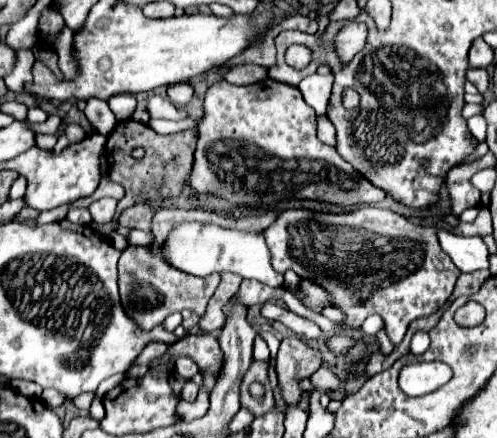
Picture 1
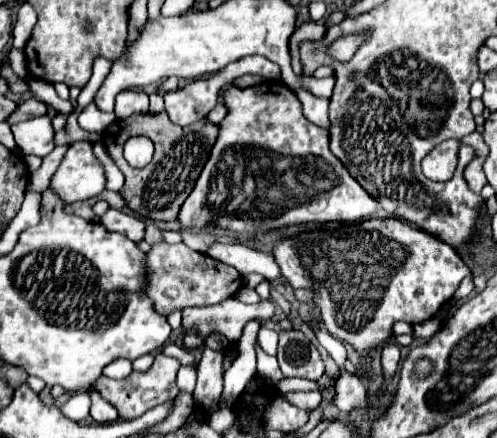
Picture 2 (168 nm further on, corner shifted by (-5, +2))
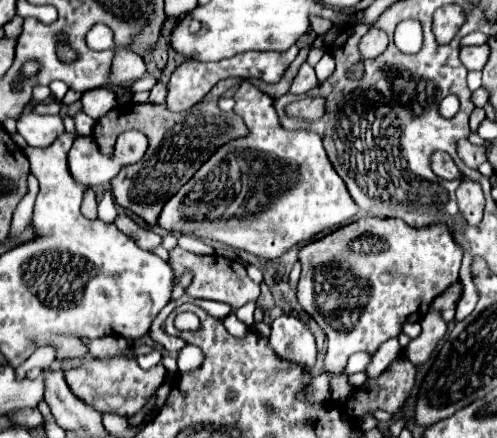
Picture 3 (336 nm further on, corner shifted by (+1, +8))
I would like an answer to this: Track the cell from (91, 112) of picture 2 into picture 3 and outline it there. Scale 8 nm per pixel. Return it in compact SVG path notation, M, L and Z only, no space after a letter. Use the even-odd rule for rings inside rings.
M114 48L116 50L116 56L112 60L112 76L108 76L108 88L112 86L118 86L122 82L134 82L138 80L144 72L146 72L146 66L142 62L142 58L132 52L132 48Z

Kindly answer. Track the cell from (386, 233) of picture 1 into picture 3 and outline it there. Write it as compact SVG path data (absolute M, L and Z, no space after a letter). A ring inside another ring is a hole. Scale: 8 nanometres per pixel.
M368 216L308 242L300 248L298 260L302 264L302 274L296 290L298 302L316 320L328 338L324 370L334 374L330 382L330 394L332 398L350 398L354 388L346 382L346 376L340 374L346 366L348 356L354 352L374 354L382 342L400 334L402 322L410 318L412 322L418 322L420 316L428 312L432 300L458 280L462 250L454 242L446 224L412 228L400 218Z

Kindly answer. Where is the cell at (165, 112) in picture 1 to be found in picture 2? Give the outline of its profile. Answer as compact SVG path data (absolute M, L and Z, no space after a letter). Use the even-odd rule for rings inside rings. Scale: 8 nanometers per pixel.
M248 56L248 58L240 58L228 66L224 66L222 70L218 70L216 74L208 76L208 78L202 78L202 80L194 80L194 82L188 82L184 88L178 88L174 92L168 92L164 94L164 100L166 100L166 112L170 116L170 120L174 124L180 124L180 126L190 126L202 118L208 116L208 112L216 106L216 100L220 96L220 92L224 88L228 88L236 78L244 76L244 74L258 74L258 76L264 76L264 78L278 78L280 76L280 70L278 66L274 66L274 62L270 62L268 58L264 56Z

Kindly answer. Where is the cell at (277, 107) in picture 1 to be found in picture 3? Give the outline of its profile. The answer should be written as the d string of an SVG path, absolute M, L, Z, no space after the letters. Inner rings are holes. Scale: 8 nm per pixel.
M244 80L240 88L234 92L234 100L236 100L234 112L248 126L248 136L220 146L200 166L196 176L192 176L192 180L188 180L188 184L184 184L180 192L176 192L164 206L158 218L160 228L176 236L192 234L198 238L218 240L228 246L252 252L254 256L272 260L282 256L294 244L312 240L324 228L334 228L340 226L340 222L348 222L354 216L354 212L358 212L352 196L346 190L344 180L332 168L322 148L322 140L316 132L286 130L280 124L274 100L268 94L260 92L248 80Z

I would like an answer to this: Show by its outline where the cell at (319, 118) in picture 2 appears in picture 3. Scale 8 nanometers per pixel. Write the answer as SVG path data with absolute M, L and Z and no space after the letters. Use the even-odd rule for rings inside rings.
M304 62L300 66L300 70L298 70L298 76L294 78L294 82L290 86L290 92L292 94L306 94L306 92L310 92L316 86L318 86L318 80L316 80L314 68L308 62Z

